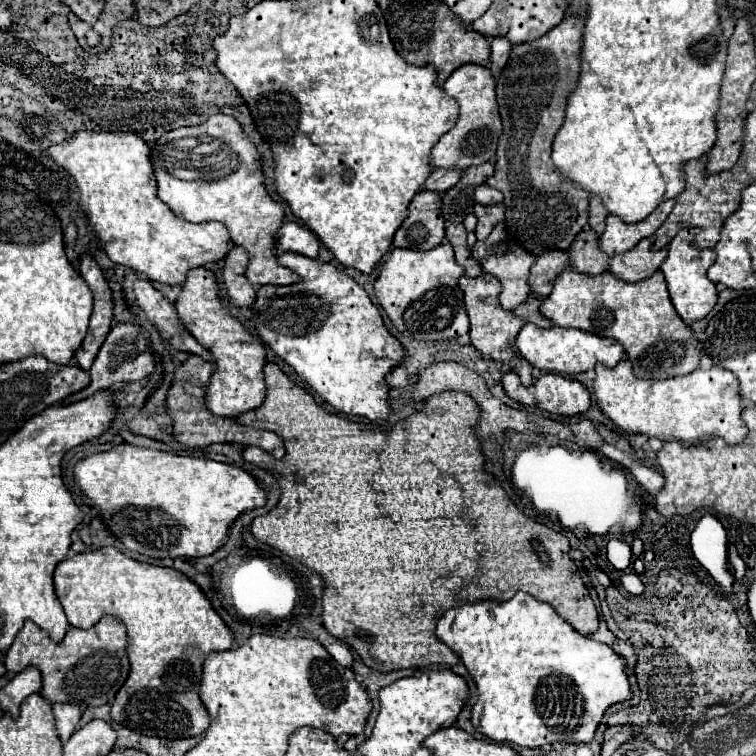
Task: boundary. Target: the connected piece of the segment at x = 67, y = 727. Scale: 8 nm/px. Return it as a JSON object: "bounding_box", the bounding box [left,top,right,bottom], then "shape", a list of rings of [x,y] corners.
{"bounding_box":[53,704,83,742],"shape":[[[53,704],[53,712],[55,712],[59,736],[63,742],[67,742],[69,736],[75,732],[77,722],[83,712],[79,706],[73,706],[73,704]]]}

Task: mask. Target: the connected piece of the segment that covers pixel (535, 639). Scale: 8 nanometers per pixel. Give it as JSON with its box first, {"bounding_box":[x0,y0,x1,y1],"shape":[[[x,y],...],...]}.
{"bounding_box":[437,592,633,748],"shape":[[[517,592],[511,600],[499,604],[483,600],[447,610],[437,622],[437,636],[461,656],[461,662],[473,676],[479,690],[479,702],[471,712],[471,722],[477,732],[495,742],[529,748],[541,748],[553,742],[591,742],[605,710],[617,702],[633,698],[623,656],[611,646],[579,634],[555,612],[555,608],[551,608],[551,604],[539,602],[525,592]]]}

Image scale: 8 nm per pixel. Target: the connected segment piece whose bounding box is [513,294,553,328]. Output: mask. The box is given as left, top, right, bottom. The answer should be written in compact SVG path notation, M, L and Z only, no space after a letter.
M531 294L531 296L529 296L519 308L515 308L513 312L515 312L519 318L523 318L523 320L527 320L527 322L533 322L533 324L537 324L537 326L541 326L541 328L553 326L553 322L549 322L547 318L541 316L539 308L541 308L541 298L537 298L535 294Z

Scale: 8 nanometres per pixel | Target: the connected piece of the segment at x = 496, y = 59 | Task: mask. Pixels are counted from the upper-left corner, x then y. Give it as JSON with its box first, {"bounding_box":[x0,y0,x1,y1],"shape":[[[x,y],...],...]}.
{"bounding_box":[489,38,511,76],"shape":[[[493,38],[491,42],[491,60],[489,60],[489,70],[493,72],[493,76],[499,76],[503,66],[509,60],[511,54],[511,42],[507,38]]]}

